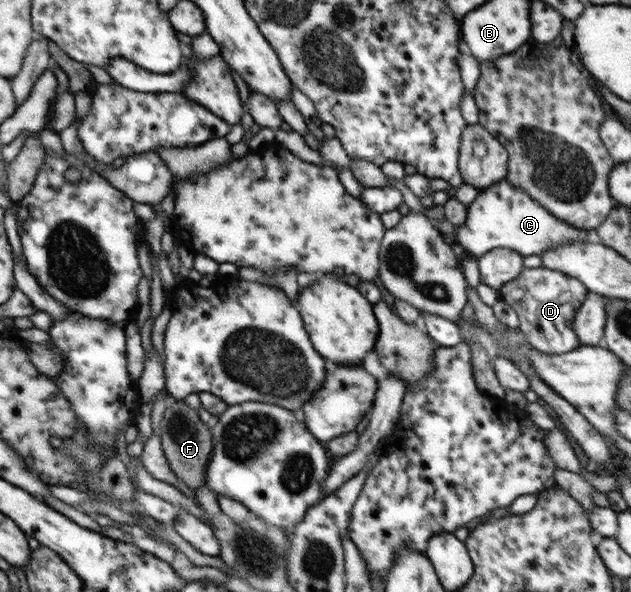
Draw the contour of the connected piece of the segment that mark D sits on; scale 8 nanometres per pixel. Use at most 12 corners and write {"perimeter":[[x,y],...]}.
{"perimeter":[[544,267],[503,284],[530,347],[563,354],[588,288]]}

